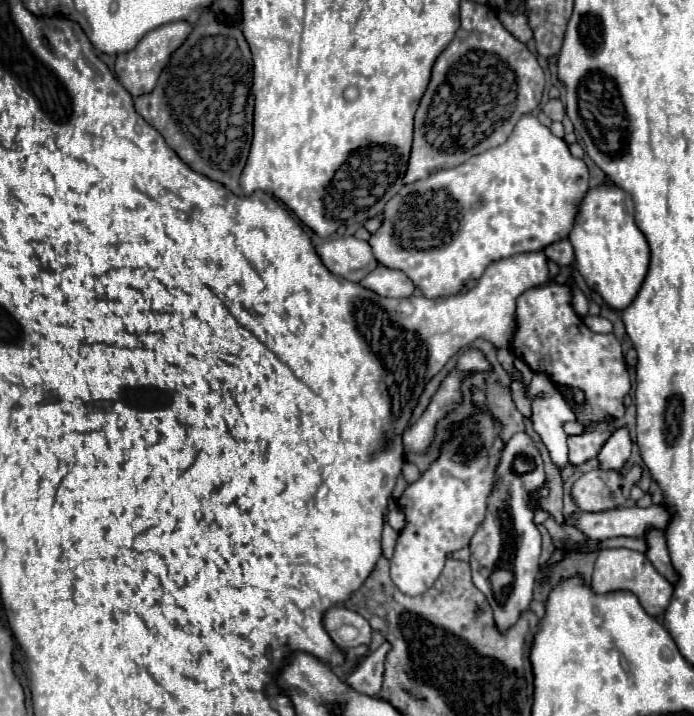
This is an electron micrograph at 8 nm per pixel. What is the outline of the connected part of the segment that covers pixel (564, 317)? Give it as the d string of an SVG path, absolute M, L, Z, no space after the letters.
M549 282L549 284L537 286L537 288L531 288L525 294L521 294L519 300L517 300L517 332L515 332L511 350L513 350L513 354L517 358L525 360L531 370L549 374L549 378L555 384L563 384L565 388L573 388L575 386L575 388L581 388L585 392L585 412L577 412L577 408L575 408L575 414L577 414L577 420L589 424L589 428L585 430L583 436L571 436L567 440L567 444L569 444L569 462L581 466L583 462L587 462L593 456L597 456L599 454L599 448L611 436L613 426L611 424L605 424L603 418L607 414L611 414L615 418L621 418L623 416L623 412L625 412L623 398L631 390L631 378L629 378L629 370L627 370L625 360L623 360L621 344L615 338L615 334L595 334L595 332L591 332L581 322L581 318L573 312L571 298L573 298L571 286L557 284L557 282Z

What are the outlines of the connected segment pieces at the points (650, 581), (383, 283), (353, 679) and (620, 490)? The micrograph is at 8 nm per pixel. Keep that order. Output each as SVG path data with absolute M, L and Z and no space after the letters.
M603 548L595 562L595 572L591 586L595 592L605 594L609 590L629 590L639 598L639 604L645 608L647 614L659 616L669 606L669 600L673 596L673 584L667 582L649 562L649 558L641 552L629 550L629 548Z
M377 266L369 276L365 276L361 286L387 298L407 298L415 292L415 284L407 278L405 272L385 266Z
M381 644L345 682L351 686L355 692L365 694L365 696L375 696L381 690L381 680L383 680L383 662L385 662L385 652L389 650L389 644Z
M631 464L623 472L595 468L573 484L573 500L583 512L613 510L627 502L631 488L641 480L643 468Z

